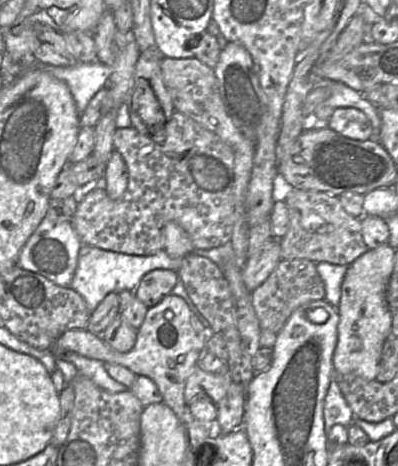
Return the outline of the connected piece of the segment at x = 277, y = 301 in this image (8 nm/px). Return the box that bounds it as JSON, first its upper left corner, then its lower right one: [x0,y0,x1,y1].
[251,259,325,335]

